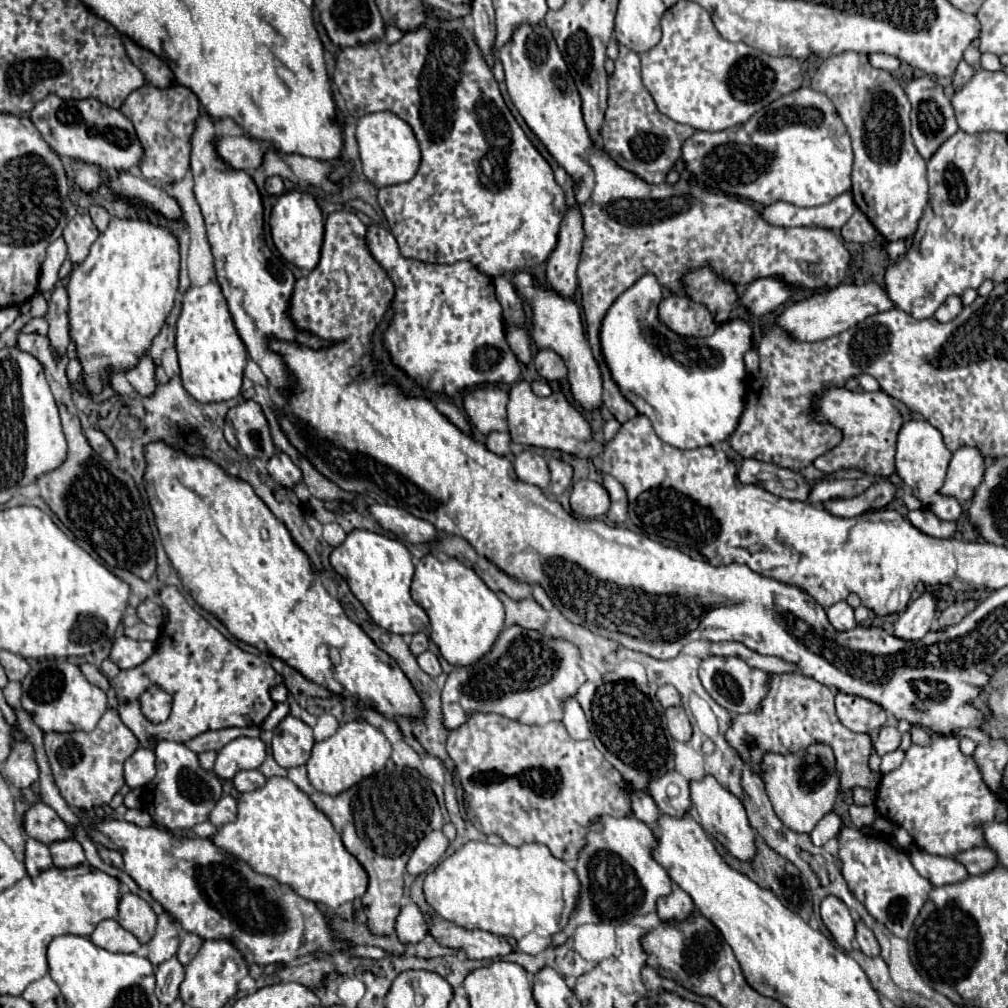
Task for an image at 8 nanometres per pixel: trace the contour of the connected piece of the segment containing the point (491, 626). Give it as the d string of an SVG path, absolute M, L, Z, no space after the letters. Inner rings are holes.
M425 555L419 559L415 567L415 577L411 583L411 597L415 603L419 603L425 613L431 619L431 639L437 643L443 659L447 659L451 665L471 665L479 657L483 657L495 643L497 635L503 629L503 619L505 619L505 609L501 605L501 599L491 591L473 569L469 569L465 563L457 561L455 557L449 557L447 561L439 561L435 555Z

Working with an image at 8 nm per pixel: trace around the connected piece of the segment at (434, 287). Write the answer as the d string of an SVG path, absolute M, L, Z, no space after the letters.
M369 227L371 255L389 273L395 285L393 323L383 335L393 361L425 389L455 395L479 383L513 385L521 375L521 363L511 351L495 297L493 279L469 261L431 265L399 255L393 233L385 227Z

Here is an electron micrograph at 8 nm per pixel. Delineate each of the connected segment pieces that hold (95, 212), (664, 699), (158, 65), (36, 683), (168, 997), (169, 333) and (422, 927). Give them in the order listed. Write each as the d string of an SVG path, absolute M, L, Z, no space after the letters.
M89 207L89 215L91 215L97 231L103 233L103 231L107 229L107 225L109 225L109 219L111 219L111 217L107 215L107 211L105 211L103 207Z
M663 685L657 689L657 699L661 701L661 705L667 709L667 707L673 707L673 705L681 705L681 697L677 693L675 687L671 685Z
M123 35L123 45L127 49L127 55L129 59L141 69L141 73L145 75L147 83L155 85L155 87L169 87L171 81L173 81L173 71L169 69L169 65L153 55L149 49L145 47L139 47L135 41L131 41L129 37Z
M41 659L31 673L21 681L23 695L21 707L33 717L41 731L93 731L101 715L107 709L107 695L97 685L91 685L79 671L77 665L65 659Z
M171 957L169 961L161 963L157 967L157 999L161 1005L171 1005L179 997L179 985L185 977L185 967L177 961L177 957Z
M175 301L175 307L173 307L171 315L167 317L161 333L153 339L153 345L151 345L151 349L149 349L149 355L153 357L155 365L161 365L161 355L163 355L163 351L175 345L175 321L177 321L177 317L179 317L179 305L181 305L181 301Z
M407 903L405 907L401 907L395 931L397 931L399 941L403 941L403 943L421 941L427 935L425 913L415 903Z

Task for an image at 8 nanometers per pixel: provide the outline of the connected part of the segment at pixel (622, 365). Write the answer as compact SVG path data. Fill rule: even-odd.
M651 273L643 275L635 285L617 297L601 325L599 339L605 363L623 395L637 407L641 415L651 419L655 433L665 443L677 449L697 449L723 443L729 439L729 433L737 429L737 417L741 417L741 409L745 409L743 355L751 349L751 325L747 321L727 321L709 337L681 337L659 323L657 305L661 299L661 285Z

